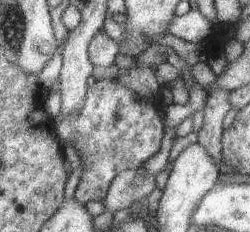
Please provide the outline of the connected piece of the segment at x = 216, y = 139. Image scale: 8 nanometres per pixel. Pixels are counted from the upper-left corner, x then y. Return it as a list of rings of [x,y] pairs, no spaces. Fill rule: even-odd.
[[[212,85],[210,99],[203,110],[205,123],[199,132],[198,143],[207,150],[218,165],[223,161],[224,119],[233,107],[229,101],[229,93],[218,85],[217,87]]]

